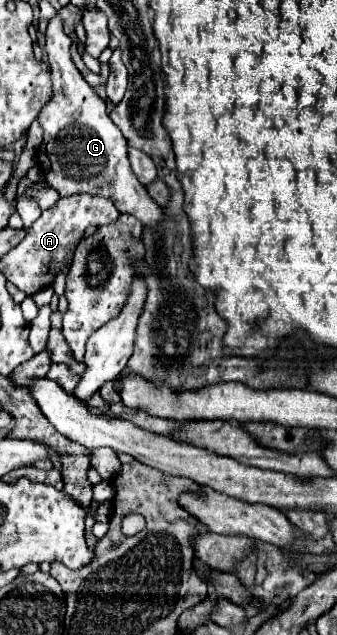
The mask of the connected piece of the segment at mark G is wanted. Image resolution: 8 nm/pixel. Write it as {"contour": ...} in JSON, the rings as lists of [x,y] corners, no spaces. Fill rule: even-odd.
{"contour":[[[54,16],[46,30],[46,54],[52,68],[54,98],[42,108],[38,120],[44,128],[44,142],[38,148],[36,158],[42,166],[46,180],[60,196],[72,194],[98,194],[110,198],[120,212],[136,216],[146,226],[156,226],[162,220],[158,204],[140,186],[128,162],[128,142],[110,120],[106,102],[98,92],[82,78],[70,58],[72,40],[62,30],[60,16]]]}

